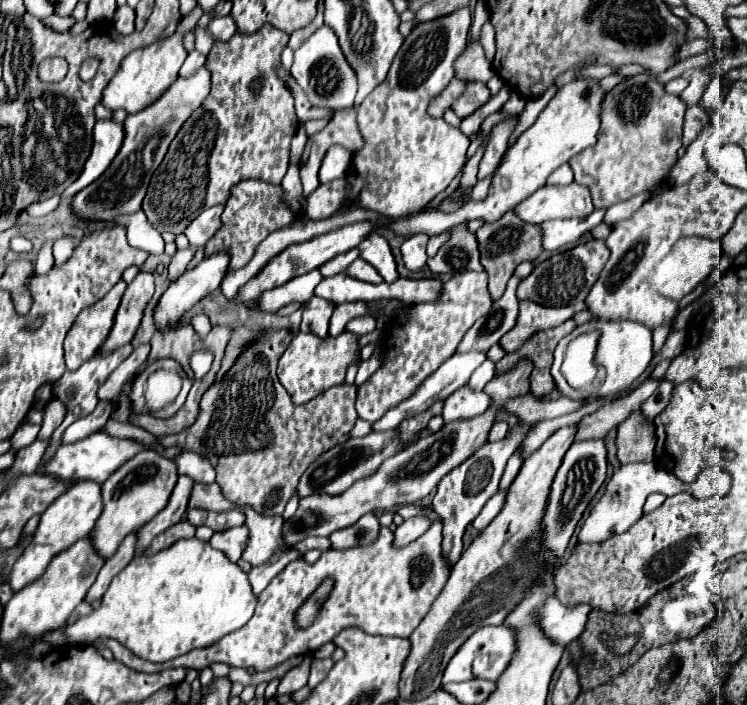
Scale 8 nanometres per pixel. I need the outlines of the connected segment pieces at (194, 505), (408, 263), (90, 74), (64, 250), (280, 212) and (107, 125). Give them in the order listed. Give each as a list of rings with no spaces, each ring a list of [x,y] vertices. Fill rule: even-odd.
[[[195,483],[193,487],[193,495],[191,495],[191,501],[189,501],[189,509],[205,509],[205,511],[229,511],[233,509],[235,505],[225,499],[225,495],[221,493],[219,485],[217,483],[211,483],[211,485],[201,485],[201,483]]]
[[[417,233],[417,235],[411,235],[411,237],[401,245],[403,261],[405,261],[405,267],[407,267],[409,271],[419,271],[419,269],[425,265],[425,261],[427,261],[427,253],[425,253],[427,241],[429,241],[429,235]]]
[[[89,59],[81,65],[81,71],[79,71],[79,77],[83,81],[91,81],[95,77],[95,71],[97,71],[97,59]]]
[[[67,238],[57,240],[52,247],[56,265],[62,265],[69,259],[74,250],[74,245]]]
[[[241,181],[239,185],[233,187],[233,193],[225,205],[223,211],[223,225],[221,229],[215,233],[213,241],[209,239],[209,243],[205,245],[205,255],[213,255],[217,251],[221,251],[223,247],[229,249],[231,253],[231,263],[229,263],[229,271],[237,271],[241,267],[245,267],[251,257],[255,255],[257,245],[275,229],[281,229],[289,223],[295,221],[293,213],[281,203],[281,187],[279,185],[269,185],[265,181]]]
[[[107,119],[107,121],[97,121],[95,123],[95,133],[93,133],[93,151],[83,167],[83,173],[79,175],[79,179],[69,187],[65,189],[65,193],[61,195],[63,199],[63,207],[65,207],[65,213],[69,215],[69,201],[73,201],[73,197],[85,187],[85,185],[91,185],[93,181],[97,181],[97,177],[101,177],[101,173],[105,173],[105,169],[111,165],[113,157],[119,153],[121,149],[121,141],[125,139],[125,129],[123,129],[123,123],[117,123],[113,119]]]

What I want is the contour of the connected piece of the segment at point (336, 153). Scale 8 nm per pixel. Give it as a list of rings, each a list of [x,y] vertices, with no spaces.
[[[333,145],[327,151],[323,165],[319,169],[319,181],[329,183],[329,181],[335,181],[339,177],[345,177],[349,171],[349,165],[351,165],[351,157],[353,157],[351,151],[343,149],[341,145]]]

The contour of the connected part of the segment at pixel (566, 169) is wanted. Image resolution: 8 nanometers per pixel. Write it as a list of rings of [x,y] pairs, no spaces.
[[[565,163],[565,165],[561,165],[557,171],[553,171],[553,173],[549,175],[549,179],[547,179],[545,185],[567,185],[567,183],[571,183],[571,181],[573,181],[573,171],[571,171],[571,167]]]

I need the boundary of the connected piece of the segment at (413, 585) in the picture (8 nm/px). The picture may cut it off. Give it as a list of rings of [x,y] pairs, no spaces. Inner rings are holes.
[[[437,519],[417,541],[409,543],[407,547],[395,549],[393,533],[389,531],[389,527],[381,527],[377,541],[365,549],[329,549],[321,553],[321,557],[313,565],[309,565],[305,559],[297,559],[289,563],[257,597],[257,613],[253,613],[245,627],[225,635],[209,647],[193,649],[187,655],[181,655],[167,663],[143,661],[113,639],[107,639],[103,645],[109,647],[113,651],[113,657],[123,665],[145,673],[157,673],[173,667],[189,667],[199,671],[203,667],[209,667],[211,663],[267,671],[291,657],[317,651],[321,645],[333,641],[339,631],[347,627],[359,627],[369,635],[409,637],[449,579],[449,569],[445,565],[445,559],[441,557],[441,529],[443,525]],[[329,577],[333,579],[333,591],[321,603],[315,621],[307,629],[299,629],[295,625],[295,612]]]

